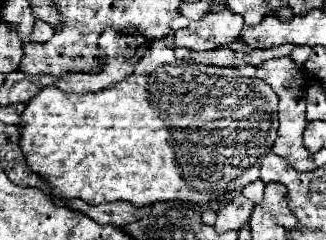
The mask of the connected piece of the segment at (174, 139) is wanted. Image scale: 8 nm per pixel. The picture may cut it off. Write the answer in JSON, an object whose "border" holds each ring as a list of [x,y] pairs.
{"border":[[[173,49],[165,51],[163,55],[143,55],[139,63],[135,65],[135,71],[129,79],[117,83],[115,87],[107,87],[101,91],[89,91],[89,93],[63,93],[55,87],[45,87],[27,103],[27,109],[23,111],[23,127],[21,127],[21,149],[25,153],[25,159],[29,167],[45,177],[55,191],[55,195],[61,195],[65,199],[79,197],[85,203],[99,205],[99,203],[113,203],[113,201],[129,201],[135,207],[151,205],[157,201],[183,201],[191,205],[203,205],[209,207],[213,201],[221,201],[223,197],[241,193],[241,189],[259,179],[259,163],[263,155],[271,151],[271,145],[277,137],[277,95],[267,87],[267,83],[259,81],[257,77],[245,77],[237,69],[227,67],[205,67],[191,63],[187,59],[177,59]]]}

